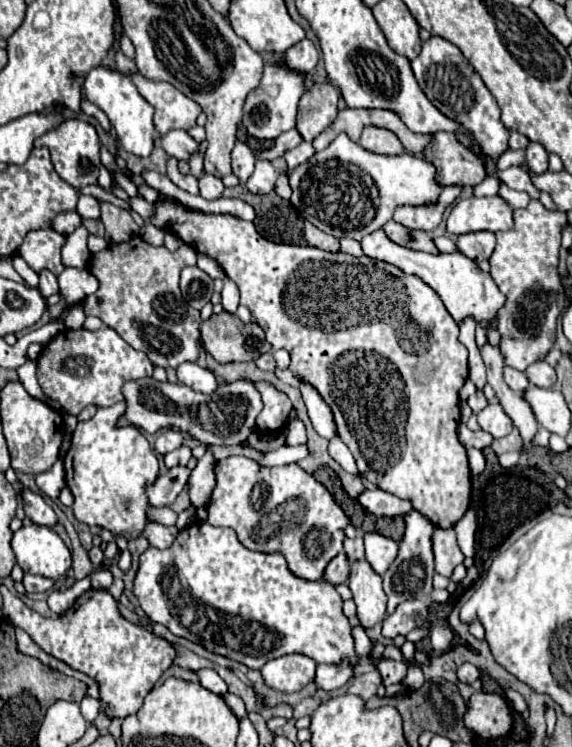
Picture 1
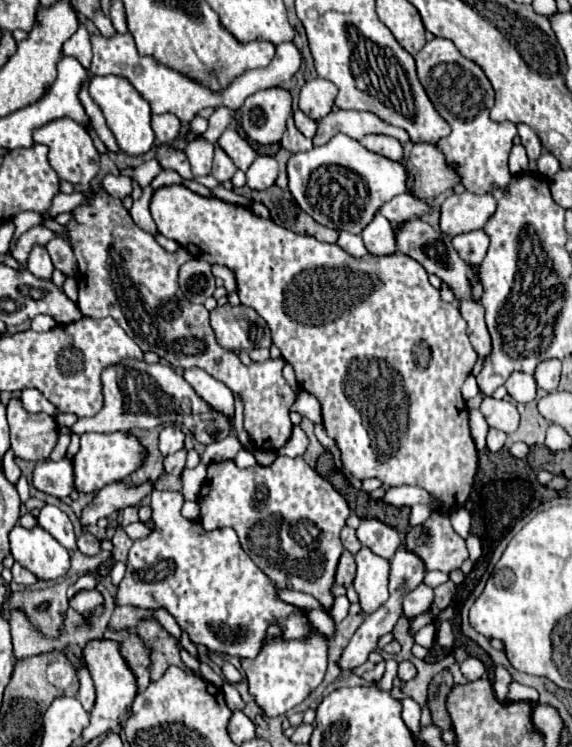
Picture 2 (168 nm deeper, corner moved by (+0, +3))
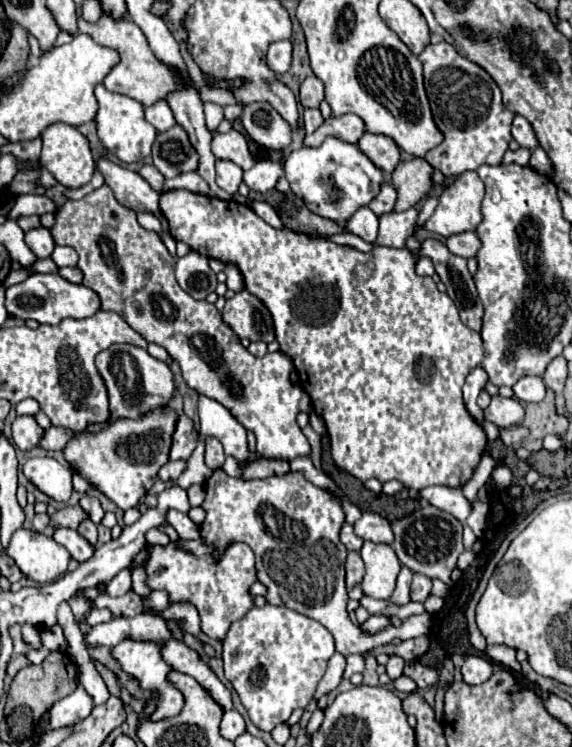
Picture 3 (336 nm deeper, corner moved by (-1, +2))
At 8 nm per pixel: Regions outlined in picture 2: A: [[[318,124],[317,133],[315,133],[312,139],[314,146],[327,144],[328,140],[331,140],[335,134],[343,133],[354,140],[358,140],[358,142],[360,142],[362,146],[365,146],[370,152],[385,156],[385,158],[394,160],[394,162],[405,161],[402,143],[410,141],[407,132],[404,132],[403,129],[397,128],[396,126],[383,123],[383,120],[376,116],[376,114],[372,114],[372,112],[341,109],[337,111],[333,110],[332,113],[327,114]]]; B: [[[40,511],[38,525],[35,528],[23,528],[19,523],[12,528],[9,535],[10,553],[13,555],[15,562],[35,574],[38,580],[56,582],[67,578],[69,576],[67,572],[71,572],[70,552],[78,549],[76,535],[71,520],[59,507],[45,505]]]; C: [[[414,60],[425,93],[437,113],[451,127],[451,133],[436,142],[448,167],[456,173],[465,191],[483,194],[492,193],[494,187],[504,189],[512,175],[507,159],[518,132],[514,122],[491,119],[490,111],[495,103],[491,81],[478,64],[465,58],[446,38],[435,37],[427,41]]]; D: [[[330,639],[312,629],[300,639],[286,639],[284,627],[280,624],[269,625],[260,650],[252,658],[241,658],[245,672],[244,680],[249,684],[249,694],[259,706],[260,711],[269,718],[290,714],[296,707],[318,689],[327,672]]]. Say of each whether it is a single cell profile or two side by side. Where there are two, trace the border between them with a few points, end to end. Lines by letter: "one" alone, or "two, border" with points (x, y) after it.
A: two, border (358, 140), (367, 133), (375, 133), (391, 135), (402, 142)
B: two, border (37, 525), (48, 531), (70, 551)
C: one
D: one

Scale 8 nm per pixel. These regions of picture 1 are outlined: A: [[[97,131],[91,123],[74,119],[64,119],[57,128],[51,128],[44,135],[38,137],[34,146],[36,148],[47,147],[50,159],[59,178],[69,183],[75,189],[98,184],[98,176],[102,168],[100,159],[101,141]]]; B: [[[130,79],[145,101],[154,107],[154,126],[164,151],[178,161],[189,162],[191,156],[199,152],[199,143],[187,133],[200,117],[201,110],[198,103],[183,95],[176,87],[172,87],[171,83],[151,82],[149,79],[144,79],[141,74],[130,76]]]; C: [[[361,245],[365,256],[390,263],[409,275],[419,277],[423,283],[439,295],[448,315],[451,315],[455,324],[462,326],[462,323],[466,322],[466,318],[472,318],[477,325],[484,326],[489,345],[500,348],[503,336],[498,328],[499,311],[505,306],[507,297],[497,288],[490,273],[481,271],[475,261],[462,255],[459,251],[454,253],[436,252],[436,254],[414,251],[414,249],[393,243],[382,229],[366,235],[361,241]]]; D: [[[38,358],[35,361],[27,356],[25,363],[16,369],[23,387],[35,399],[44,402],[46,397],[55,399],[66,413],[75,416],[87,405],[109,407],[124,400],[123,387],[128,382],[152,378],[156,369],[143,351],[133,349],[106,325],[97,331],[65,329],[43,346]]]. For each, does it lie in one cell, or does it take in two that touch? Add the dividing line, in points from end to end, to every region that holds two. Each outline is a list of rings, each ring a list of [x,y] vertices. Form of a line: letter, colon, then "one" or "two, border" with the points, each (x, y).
A: one
B: two, border (186, 132), (180, 129), (169, 130), (159, 136)
C: one
D: two, border (36, 361), (36, 378), (40, 389), (46, 396)

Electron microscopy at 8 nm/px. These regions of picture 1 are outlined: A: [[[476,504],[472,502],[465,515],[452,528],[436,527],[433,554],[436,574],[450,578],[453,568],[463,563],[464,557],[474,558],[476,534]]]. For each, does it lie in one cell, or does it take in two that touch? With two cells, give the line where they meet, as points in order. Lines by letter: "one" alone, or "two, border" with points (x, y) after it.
A: two, border (452, 527), (458, 546), (464, 556)

